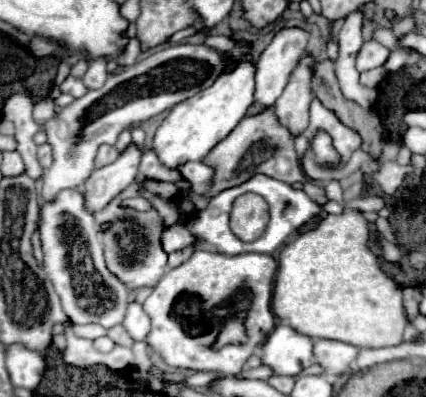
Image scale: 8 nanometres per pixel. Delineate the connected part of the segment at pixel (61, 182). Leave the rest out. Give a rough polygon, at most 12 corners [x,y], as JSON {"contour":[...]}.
{"contour":[[167,45],[41,125],[43,199],[83,185],[99,145],[231,69],[207,45]]}

